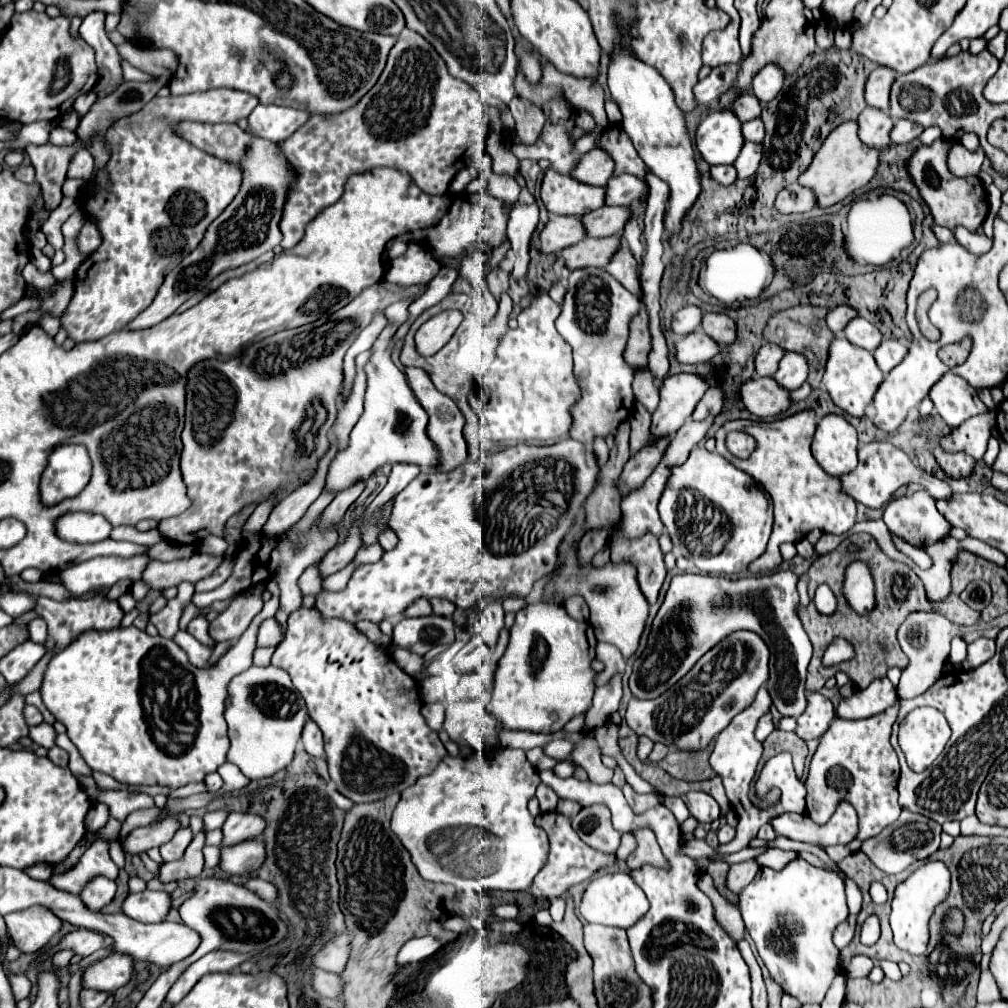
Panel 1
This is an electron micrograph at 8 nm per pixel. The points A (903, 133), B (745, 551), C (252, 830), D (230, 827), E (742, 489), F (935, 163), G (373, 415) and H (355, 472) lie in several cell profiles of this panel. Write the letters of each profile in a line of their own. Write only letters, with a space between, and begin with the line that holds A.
A
B E
C D
F
G H

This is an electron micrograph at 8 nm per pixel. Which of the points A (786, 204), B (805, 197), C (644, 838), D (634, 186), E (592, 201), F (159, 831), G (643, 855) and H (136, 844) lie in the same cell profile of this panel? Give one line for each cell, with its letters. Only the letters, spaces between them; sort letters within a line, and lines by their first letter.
A B
C G
D
E
F H

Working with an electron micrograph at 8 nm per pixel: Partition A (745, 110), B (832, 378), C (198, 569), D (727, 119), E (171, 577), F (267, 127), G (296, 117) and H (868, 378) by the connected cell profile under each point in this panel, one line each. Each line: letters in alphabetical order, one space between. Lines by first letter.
A
B H
C E
D
F G

